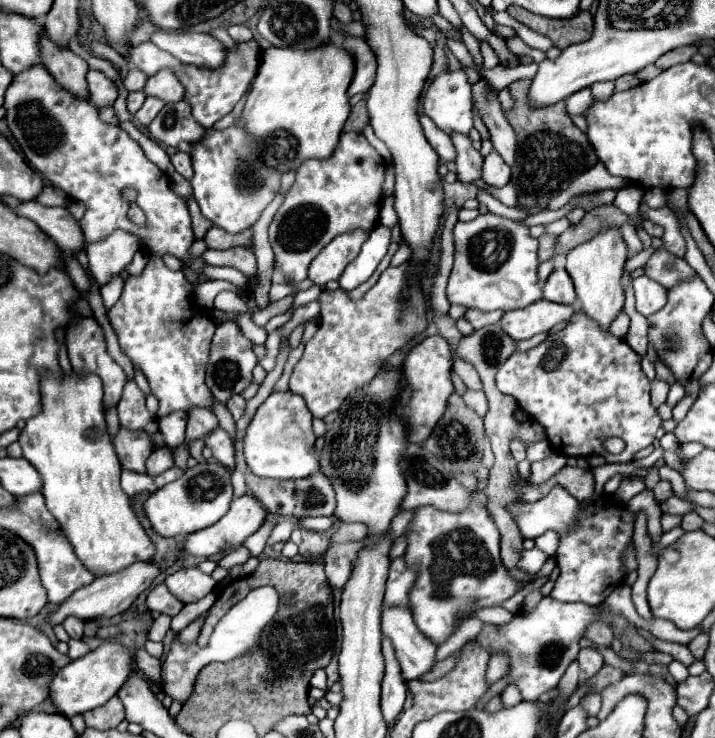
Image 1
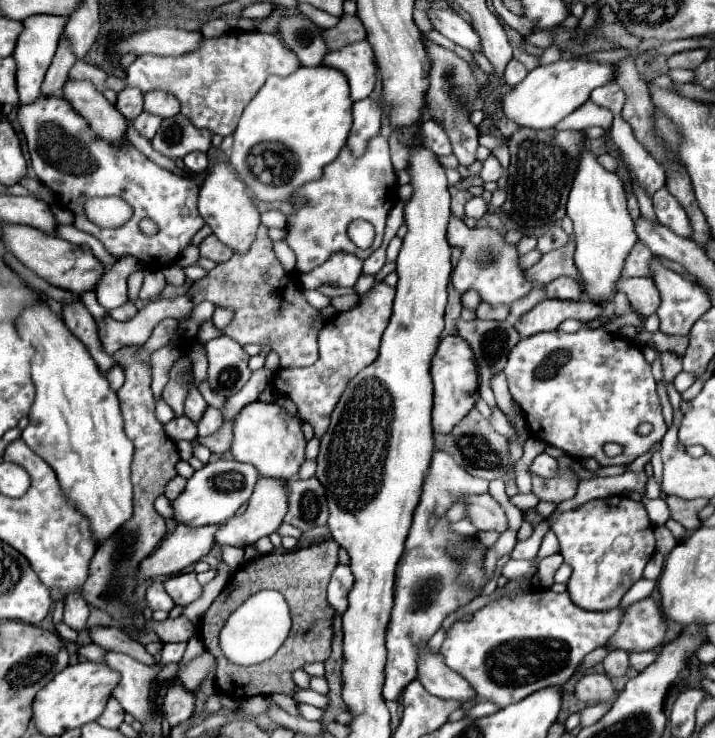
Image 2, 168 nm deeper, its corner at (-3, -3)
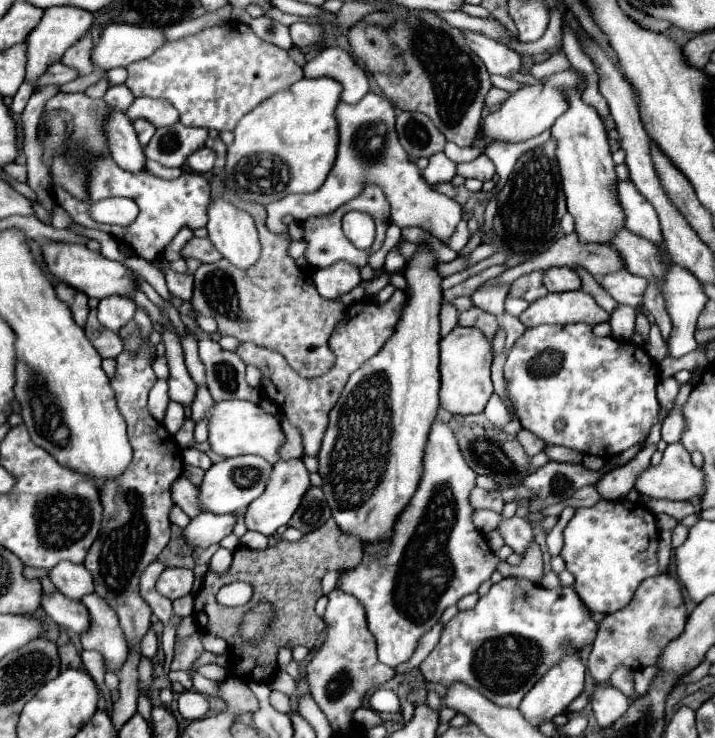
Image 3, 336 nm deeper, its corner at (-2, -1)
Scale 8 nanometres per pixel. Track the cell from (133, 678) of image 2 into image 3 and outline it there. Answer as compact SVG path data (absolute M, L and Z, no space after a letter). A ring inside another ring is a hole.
M94 593L86 595L82 603L88 607L92 617L90 629L86 631L86 635L82 635L82 647L102 653L106 673L118 673L118 669L126 663L128 645L118 625L116 613Z

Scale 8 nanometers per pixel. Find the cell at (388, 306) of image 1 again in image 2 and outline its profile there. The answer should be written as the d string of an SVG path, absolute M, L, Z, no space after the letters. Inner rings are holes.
M377 283L369 293L369 297L361 299L353 309L343 311L325 323L325 327L319 333L319 359L315 365L301 367L301 369L279 369L275 373L271 381L273 389L279 395L293 399L293 403L297 405L299 417L313 427L317 439L325 435L329 427L331 411L335 409L347 383L363 367L371 365L379 355L379 343L391 317L393 297L395 297L393 287L385 283Z

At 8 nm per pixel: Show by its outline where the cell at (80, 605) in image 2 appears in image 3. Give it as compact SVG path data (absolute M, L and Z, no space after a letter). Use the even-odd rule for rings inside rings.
M68 561L58 563L50 571L50 581L56 585L56 589L64 595L70 597L72 601L82 601L86 593L92 593L92 577L86 573L84 565L74 565Z

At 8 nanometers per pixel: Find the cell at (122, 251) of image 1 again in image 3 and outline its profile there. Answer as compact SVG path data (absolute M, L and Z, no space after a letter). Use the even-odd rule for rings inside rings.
M110 295L100 301L98 319L102 325L106 325L108 329L118 333L118 329L134 317L134 311L136 311L134 301L130 301L128 297L122 297L122 295Z

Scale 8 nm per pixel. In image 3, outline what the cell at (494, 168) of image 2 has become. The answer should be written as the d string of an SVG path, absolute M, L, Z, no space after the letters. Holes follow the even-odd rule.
M482 153L478 159L470 161L470 163L462 163L458 165L458 175L462 177L474 177L474 179L480 179L480 181L490 181L494 177L494 163Z

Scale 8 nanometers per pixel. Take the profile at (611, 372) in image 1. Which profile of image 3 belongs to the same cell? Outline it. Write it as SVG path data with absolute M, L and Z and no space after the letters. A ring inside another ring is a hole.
M574 323L574 325L538 325L538 327L530 327L526 329L526 333L516 339L516 343L512 345L512 349L508 351L508 359L504 365L504 377L508 383L508 391L516 403L516 415L518 421L522 423L524 429L532 431L536 437L540 437L542 441L550 443L550 445L566 445L570 449L576 449L580 453L588 453L588 455L598 455L598 457L614 457L620 455L622 451L642 443L650 429L658 423L660 417L660 405L656 399L656 385L658 385L658 367L656 363L650 359L650 355L646 353L646 349L640 349L640 345L634 345L632 341L622 341L616 337L598 337L592 333L592 327L586 323ZM556 421L564 421L564 427L558 431L556 429Z

